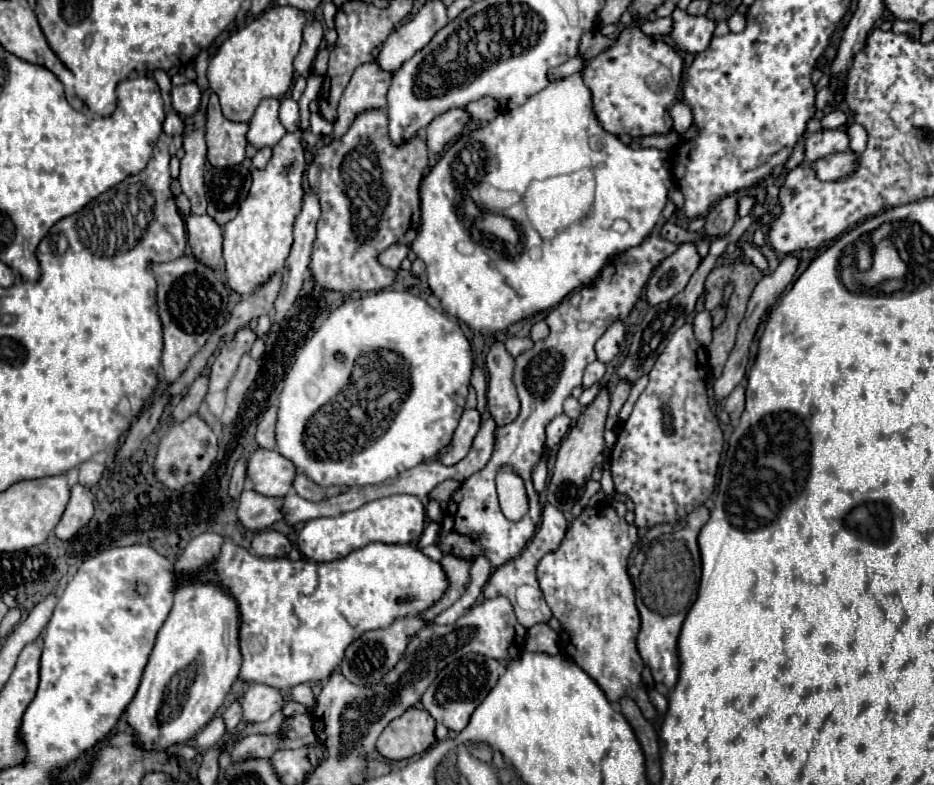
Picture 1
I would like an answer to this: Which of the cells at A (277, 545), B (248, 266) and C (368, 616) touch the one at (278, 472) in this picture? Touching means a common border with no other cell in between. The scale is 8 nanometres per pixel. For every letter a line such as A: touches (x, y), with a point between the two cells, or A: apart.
A: apart
B: apart
C: apart

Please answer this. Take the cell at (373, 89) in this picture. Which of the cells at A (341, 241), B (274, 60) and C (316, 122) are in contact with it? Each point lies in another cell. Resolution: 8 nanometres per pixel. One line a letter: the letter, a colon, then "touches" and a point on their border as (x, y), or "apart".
A: touches (352, 122)
B: apart
C: touches (331, 131)

